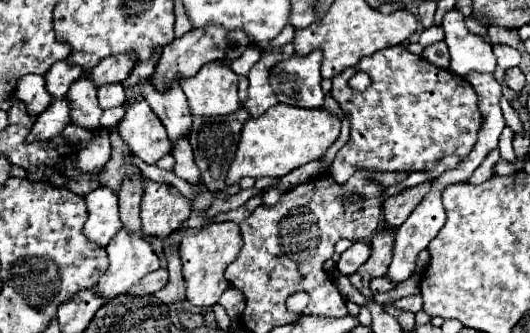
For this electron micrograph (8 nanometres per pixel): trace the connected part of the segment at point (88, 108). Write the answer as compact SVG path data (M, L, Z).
M84 73L76 83L72 83L66 99L72 105L72 123L74 125L88 127L88 129L100 127L102 107L98 105L96 91L98 91L98 87L94 87L88 73Z

